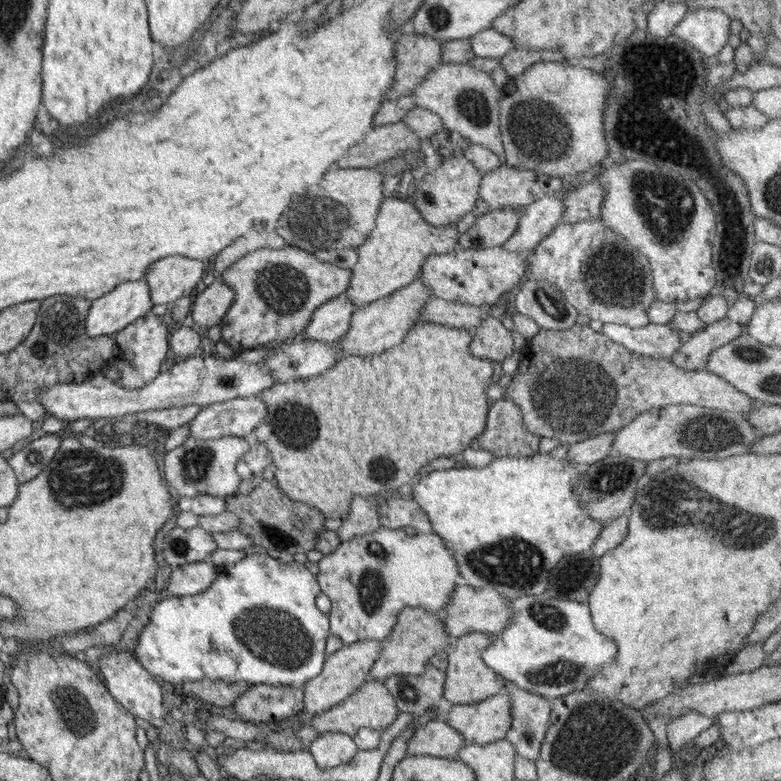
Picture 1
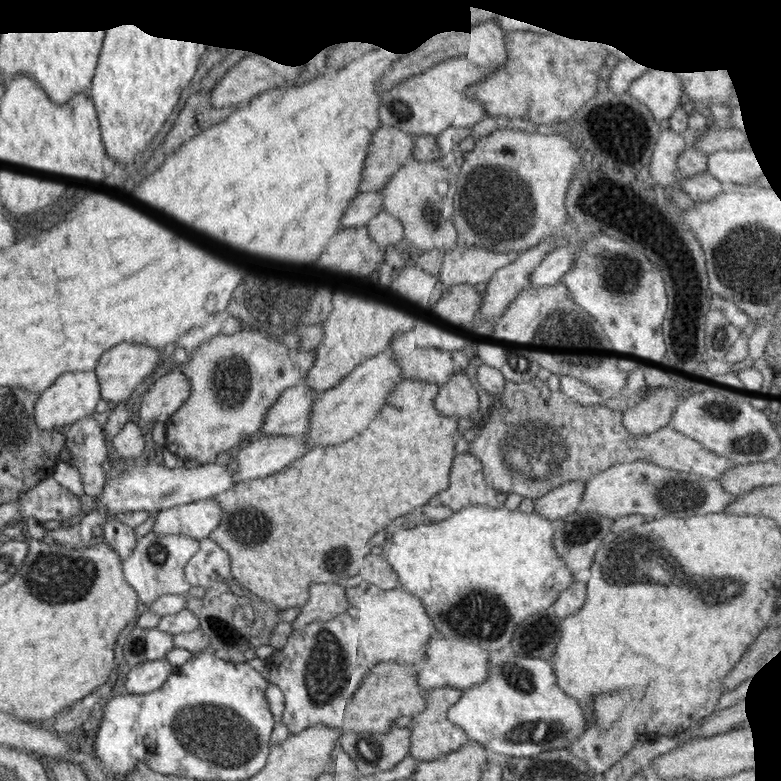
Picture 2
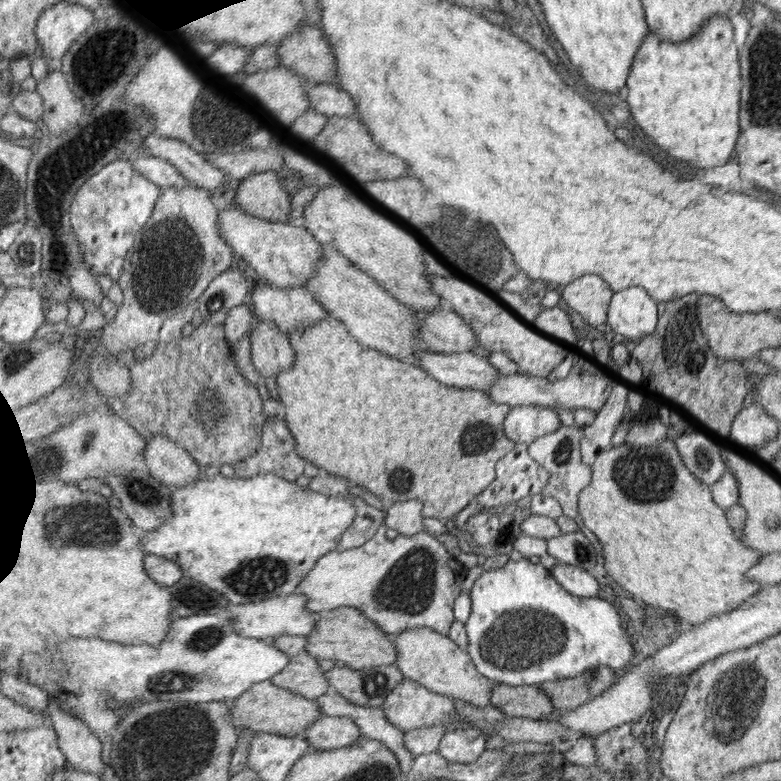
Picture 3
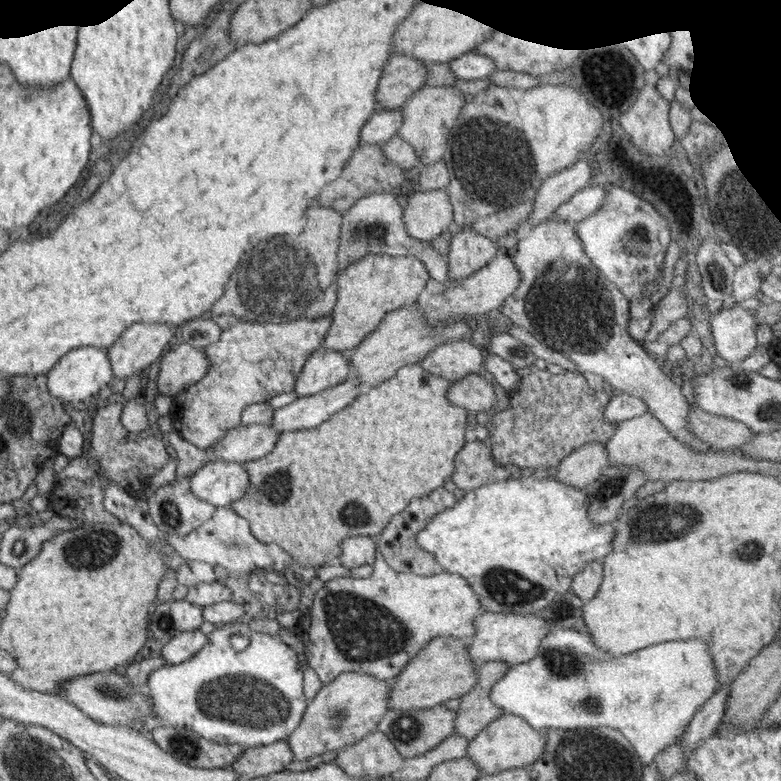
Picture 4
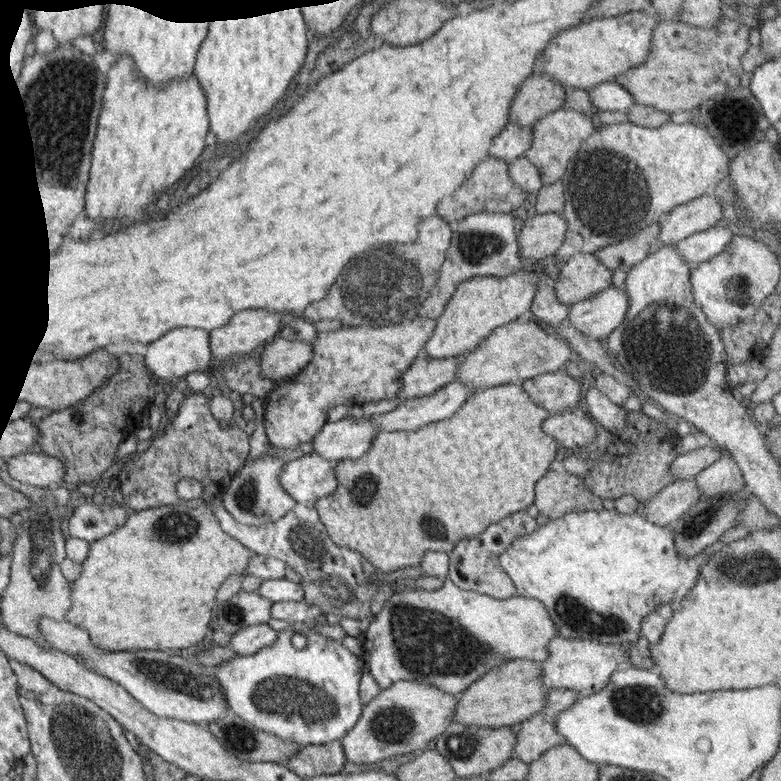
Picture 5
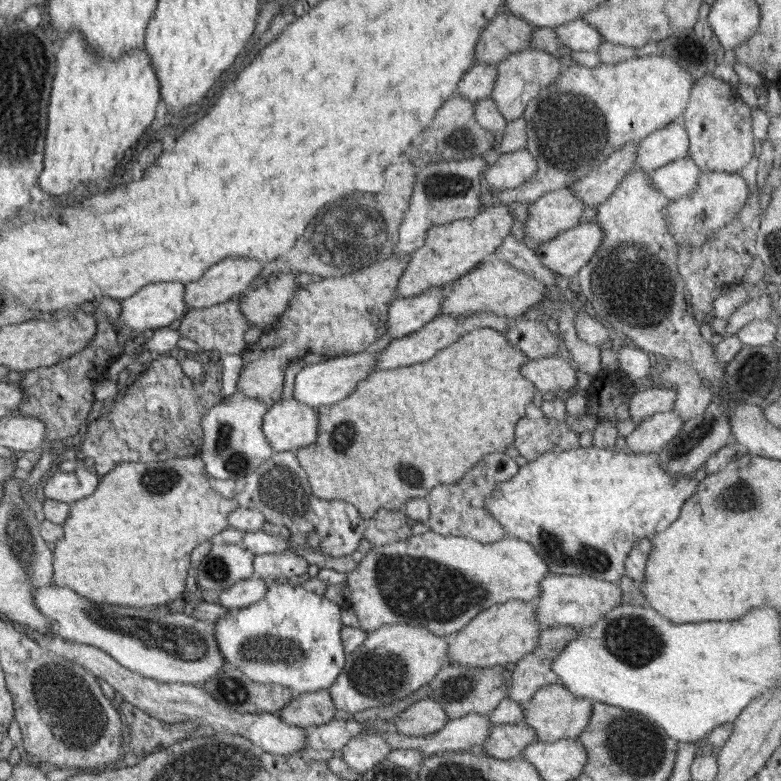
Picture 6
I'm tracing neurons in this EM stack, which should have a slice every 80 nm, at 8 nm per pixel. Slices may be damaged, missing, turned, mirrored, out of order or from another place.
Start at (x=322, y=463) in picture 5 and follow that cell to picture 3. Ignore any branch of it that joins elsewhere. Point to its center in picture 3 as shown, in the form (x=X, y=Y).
(x=528, y=424)

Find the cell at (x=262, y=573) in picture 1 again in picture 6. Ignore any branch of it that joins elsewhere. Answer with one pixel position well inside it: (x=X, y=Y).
(x=291, y=639)

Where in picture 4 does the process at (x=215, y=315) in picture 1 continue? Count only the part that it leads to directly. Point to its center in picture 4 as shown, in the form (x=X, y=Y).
(x=185, y=365)

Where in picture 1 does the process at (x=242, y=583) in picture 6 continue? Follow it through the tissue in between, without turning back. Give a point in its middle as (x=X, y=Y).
(x=192, y=579)

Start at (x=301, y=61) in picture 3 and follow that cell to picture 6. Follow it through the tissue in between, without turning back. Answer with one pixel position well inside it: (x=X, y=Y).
(x=506, y=35)

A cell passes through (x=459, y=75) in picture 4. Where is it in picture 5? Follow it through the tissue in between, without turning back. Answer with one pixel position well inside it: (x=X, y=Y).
(x=609, y=96)

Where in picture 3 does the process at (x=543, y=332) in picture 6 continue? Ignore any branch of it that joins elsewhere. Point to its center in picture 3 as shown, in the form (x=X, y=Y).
(x=285, y=309)

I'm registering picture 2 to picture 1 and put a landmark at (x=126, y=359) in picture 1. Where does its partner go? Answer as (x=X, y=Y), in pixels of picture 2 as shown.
(x=72, y=459)

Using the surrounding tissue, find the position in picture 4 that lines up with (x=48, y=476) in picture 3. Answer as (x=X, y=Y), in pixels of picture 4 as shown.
(x=685, y=477)

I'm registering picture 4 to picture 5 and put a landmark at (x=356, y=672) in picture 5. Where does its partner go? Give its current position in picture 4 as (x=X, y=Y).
(x=302, y=667)

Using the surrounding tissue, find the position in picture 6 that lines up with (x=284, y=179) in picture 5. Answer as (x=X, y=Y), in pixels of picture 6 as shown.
(x=241, y=131)

